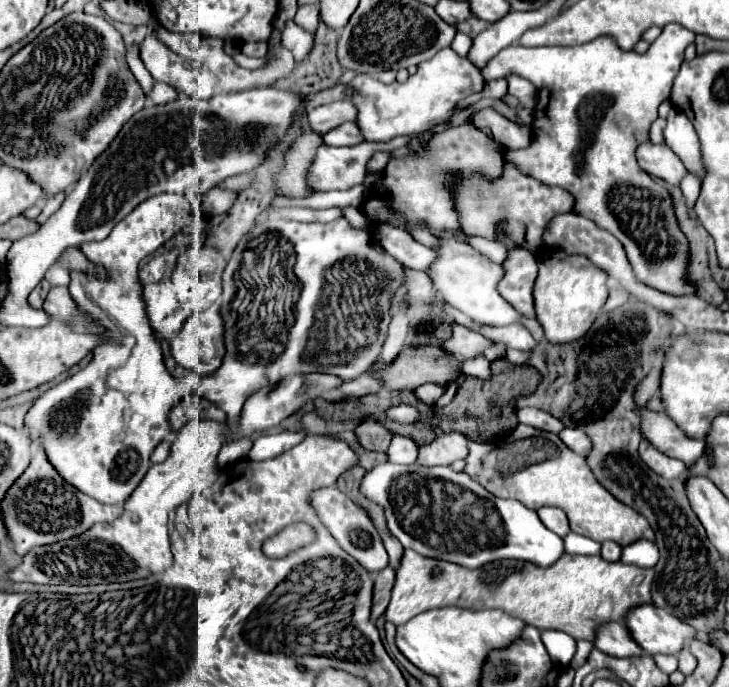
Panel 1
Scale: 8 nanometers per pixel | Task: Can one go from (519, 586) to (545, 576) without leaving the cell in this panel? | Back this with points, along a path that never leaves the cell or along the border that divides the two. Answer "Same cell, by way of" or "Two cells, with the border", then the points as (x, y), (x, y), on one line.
Same cell, by way of (533, 582)

